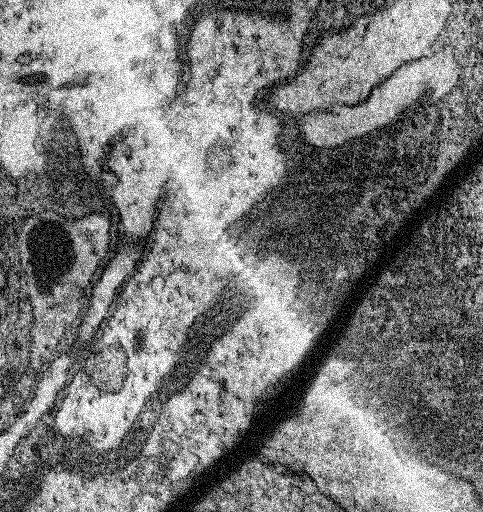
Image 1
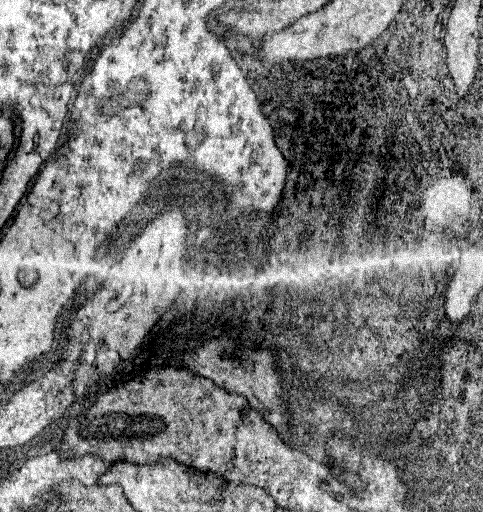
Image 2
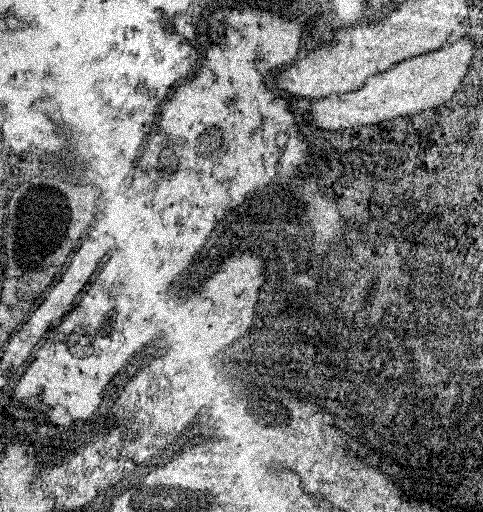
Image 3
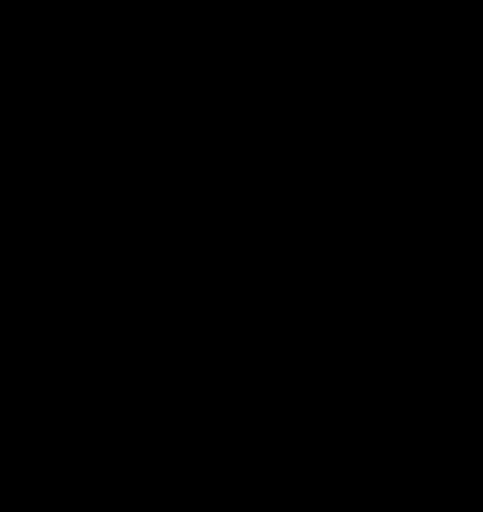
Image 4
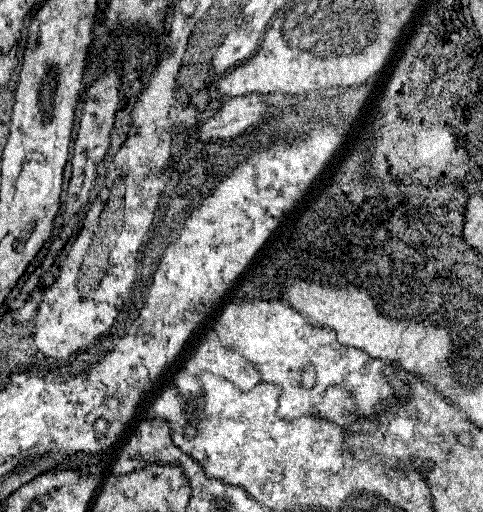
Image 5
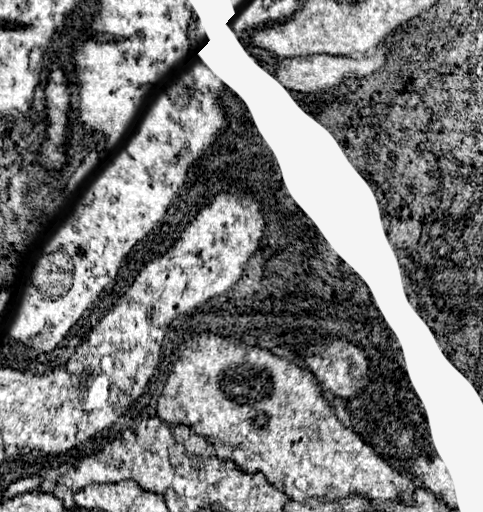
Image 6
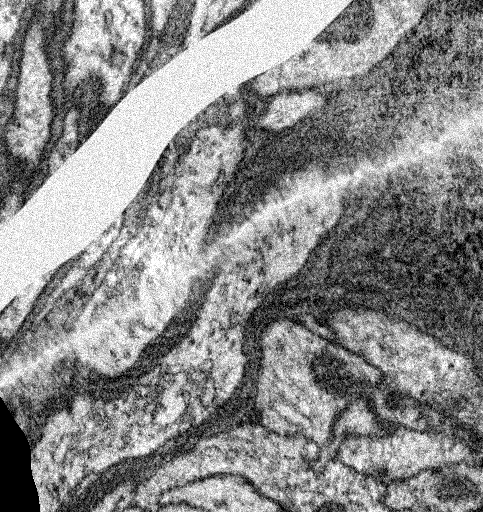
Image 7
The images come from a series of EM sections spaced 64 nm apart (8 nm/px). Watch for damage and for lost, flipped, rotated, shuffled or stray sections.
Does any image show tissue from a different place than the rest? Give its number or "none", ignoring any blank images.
none

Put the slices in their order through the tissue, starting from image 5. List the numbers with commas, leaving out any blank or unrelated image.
5, 7, 6, 1, 3, 2

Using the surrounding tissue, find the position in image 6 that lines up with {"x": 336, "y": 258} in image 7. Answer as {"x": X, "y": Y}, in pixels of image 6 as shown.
{"x": 274, "y": 268}

